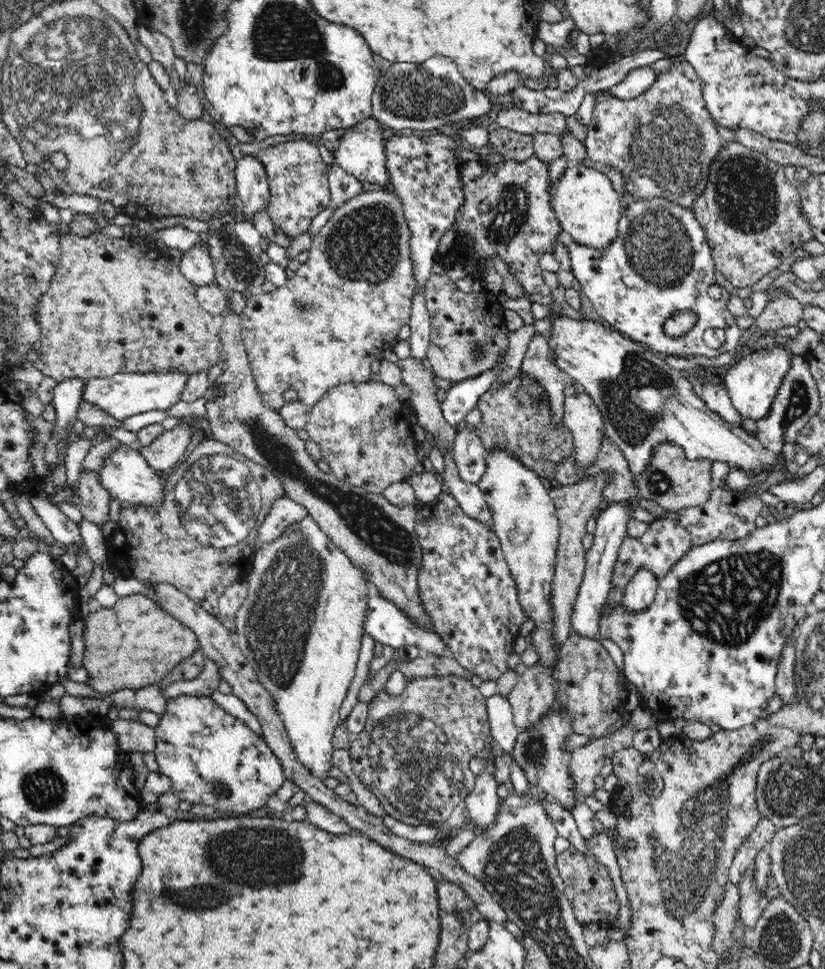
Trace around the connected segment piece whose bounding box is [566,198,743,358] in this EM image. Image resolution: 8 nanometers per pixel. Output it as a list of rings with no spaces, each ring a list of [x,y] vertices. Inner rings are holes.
[[[662,198],[650,201],[630,199],[628,209],[621,214],[618,237],[606,250],[578,245],[568,239],[566,247],[569,250],[572,273],[579,280],[594,310],[608,322],[611,329],[626,338],[644,344],[651,352],[663,358],[666,356],[689,358],[697,354],[714,358],[740,347],[743,331],[737,326],[736,317],[728,310],[730,294],[723,289],[720,299],[717,300],[708,295],[708,287],[716,283],[714,277],[716,269],[705,231],[698,223],[693,209],[680,207]],[[678,310],[691,310],[697,316],[697,324],[680,338],[667,336],[663,328],[664,320]],[[708,328],[722,329],[726,333],[726,342],[720,348],[712,349],[706,346],[704,332]]]

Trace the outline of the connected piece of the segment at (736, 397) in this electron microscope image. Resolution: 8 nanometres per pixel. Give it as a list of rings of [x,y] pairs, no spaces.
[[[790,326],[779,329],[775,333],[775,343],[770,348],[761,348],[753,350],[751,353],[742,355],[736,364],[719,379],[728,391],[732,405],[740,413],[740,416],[752,418],[752,420],[760,420],[774,402],[774,397],[778,392],[778,388],[782,386],[782,378],[786,376],[786,372],[790,370],[790,356],[792,351],[785,346],[786,338],[789,340],[796,339],[800,333],[798,326]]]

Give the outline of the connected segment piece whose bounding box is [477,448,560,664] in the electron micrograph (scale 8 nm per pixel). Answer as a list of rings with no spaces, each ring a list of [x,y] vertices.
[[[501,448],[488,451],[486,467],[477,485],[492,511],[493,530],[499,536],[503,555],[514,579],[518,602],[527,618],[535,624],[531,644],[543,664],[554,664],[558,660],[558,652],[554,647],[554,607],[550,592],[554,582],[560,525],[556,507],[548,494],[549,484]]]

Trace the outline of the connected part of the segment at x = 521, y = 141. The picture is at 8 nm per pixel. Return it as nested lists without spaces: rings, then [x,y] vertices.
[[[499,127],[488,134],[488,144],[495,147],[496,152],[508,159],[524,162],[534,155],[533,137],[530,134],[520,134],[508,128]]]

